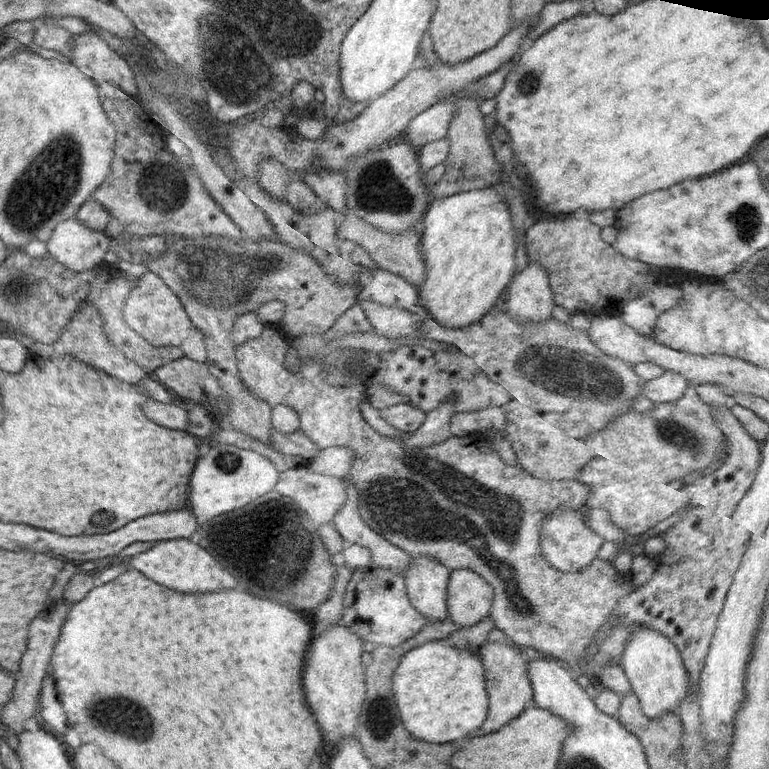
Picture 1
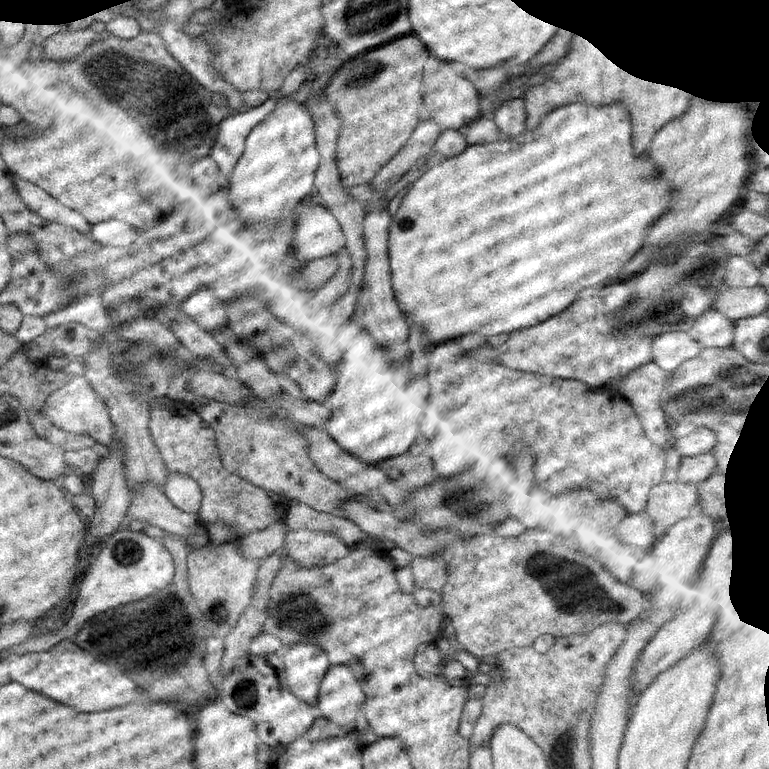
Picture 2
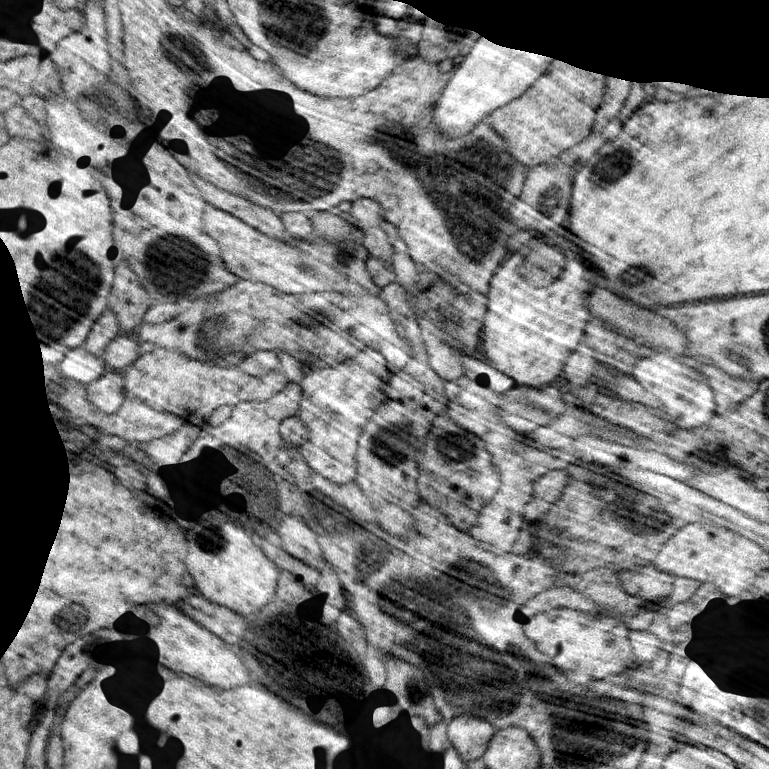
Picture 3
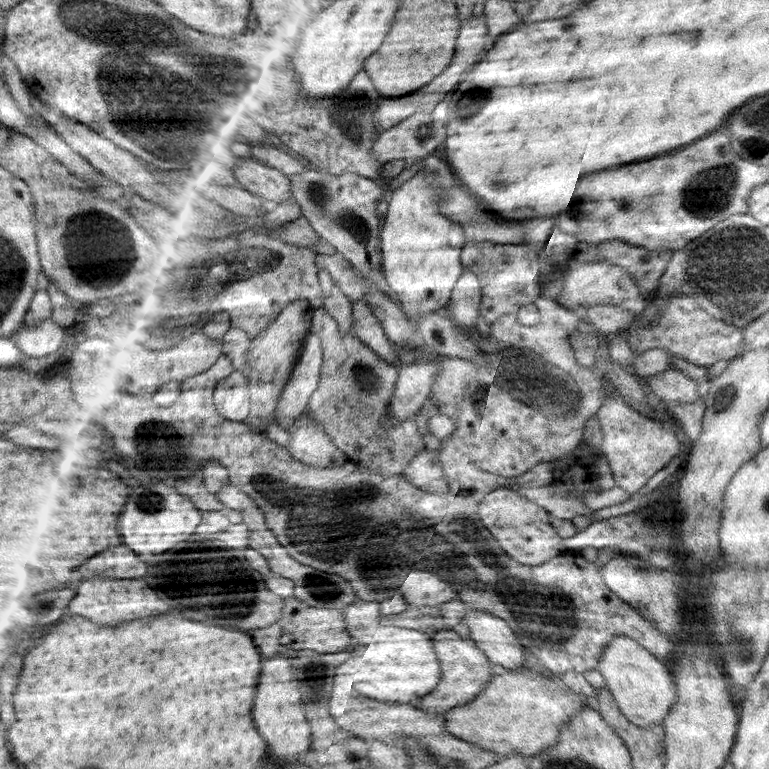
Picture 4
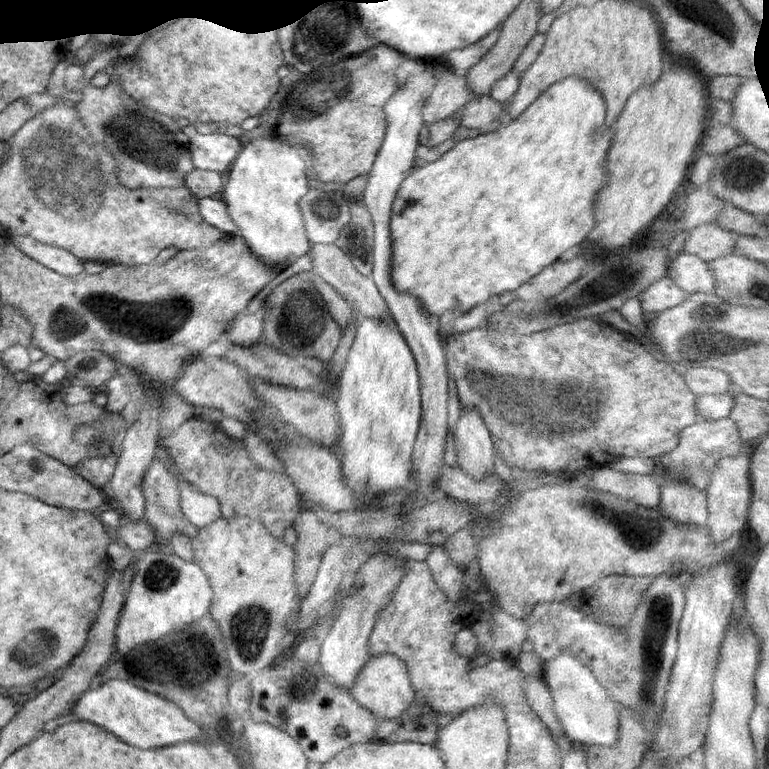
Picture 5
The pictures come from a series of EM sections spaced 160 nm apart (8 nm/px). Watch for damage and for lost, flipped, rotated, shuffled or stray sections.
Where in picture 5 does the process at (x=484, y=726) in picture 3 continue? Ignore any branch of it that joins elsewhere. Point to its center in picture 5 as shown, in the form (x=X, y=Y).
(x=384, y=687)

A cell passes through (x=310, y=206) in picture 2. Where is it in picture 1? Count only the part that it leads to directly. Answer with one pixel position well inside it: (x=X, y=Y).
(x=433, y=124)

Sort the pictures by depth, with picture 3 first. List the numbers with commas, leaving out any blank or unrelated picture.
3, 4, 1, 2, 5

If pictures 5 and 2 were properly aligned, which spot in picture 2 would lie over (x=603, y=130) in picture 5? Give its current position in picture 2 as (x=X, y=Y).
(x=610, y=187)

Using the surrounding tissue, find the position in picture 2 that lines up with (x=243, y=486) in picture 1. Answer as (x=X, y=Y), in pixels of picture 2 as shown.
(x=138, y=576)

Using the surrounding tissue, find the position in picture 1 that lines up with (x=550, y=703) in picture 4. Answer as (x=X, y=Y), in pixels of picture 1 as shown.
(x=579, y=727)

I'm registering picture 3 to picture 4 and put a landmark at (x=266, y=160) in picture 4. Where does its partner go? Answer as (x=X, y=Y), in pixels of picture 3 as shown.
(x=356, y=231)

